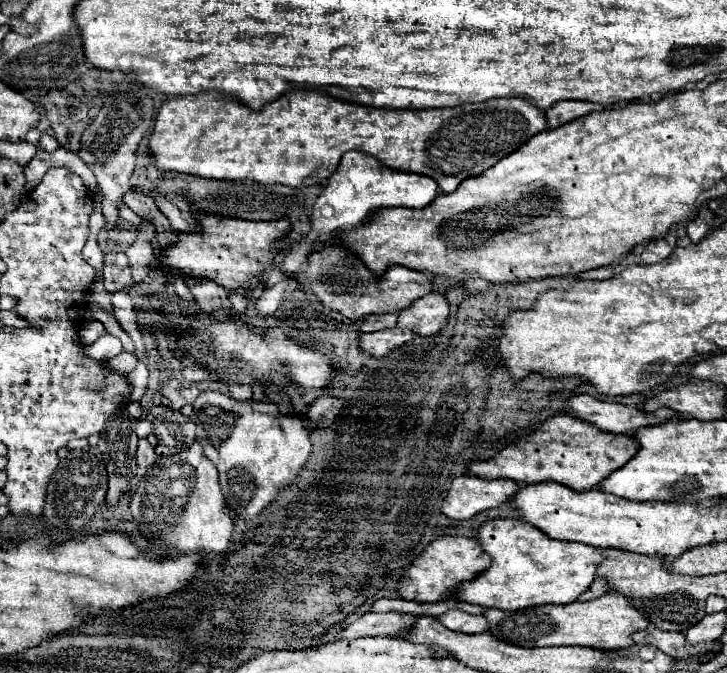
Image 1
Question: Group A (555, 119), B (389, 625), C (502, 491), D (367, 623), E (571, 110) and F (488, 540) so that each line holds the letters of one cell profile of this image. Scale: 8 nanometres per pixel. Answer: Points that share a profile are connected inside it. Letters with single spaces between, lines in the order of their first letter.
A E
B D
C
F

